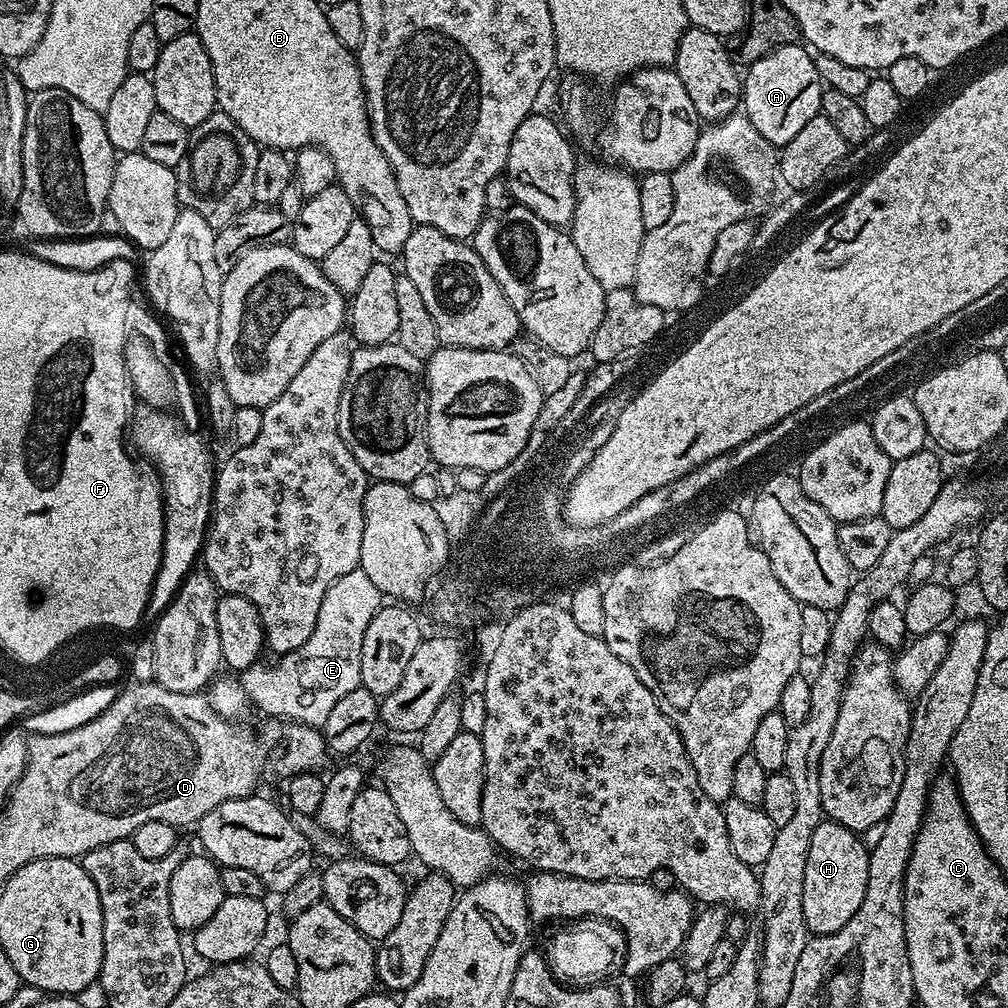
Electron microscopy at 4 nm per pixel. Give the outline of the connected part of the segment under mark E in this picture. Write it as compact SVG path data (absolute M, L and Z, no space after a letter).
M360 567L350 570L350 574L342 574L342 578L326 590L322 610L318 610L318 622L314 622L314 634L310 634L302 646L279 657L273 668L263 668L263 663L257 662L239 673L247 703L253 709L261 708L268 716L276 716L272 718L320 728L335 704L350 694L350 690L361 687L362 637L366 626L370 626L370 618L374 618L381 607L378 586L366 578Z

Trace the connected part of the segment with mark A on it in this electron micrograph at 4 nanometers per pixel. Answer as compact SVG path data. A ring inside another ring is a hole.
M799 43L787 44L766 58L747 65L742 76L742 112L748 116L760 137L774 146L783 146L810 122L810 118L821 115L820 97L822 85L816 69L813 53Z

